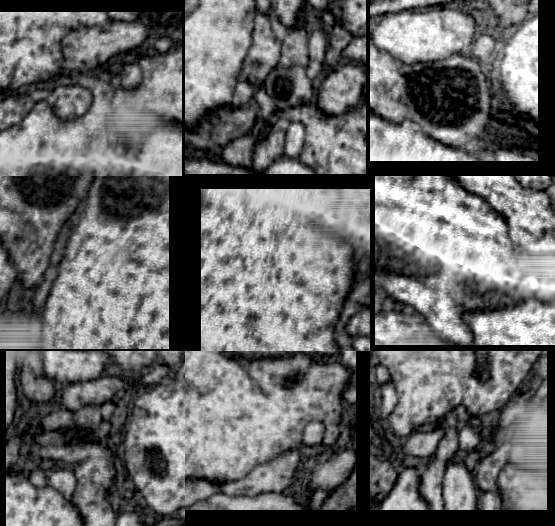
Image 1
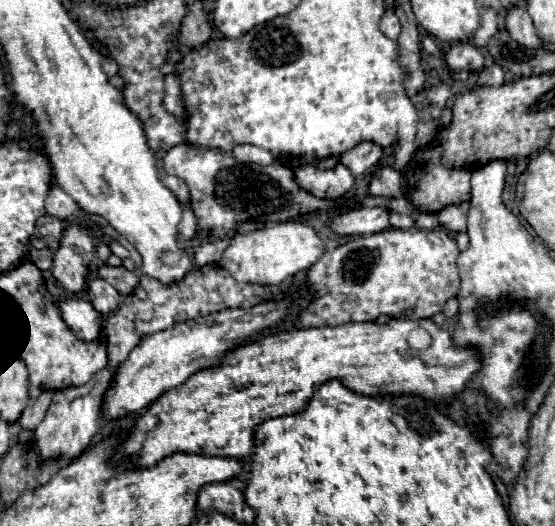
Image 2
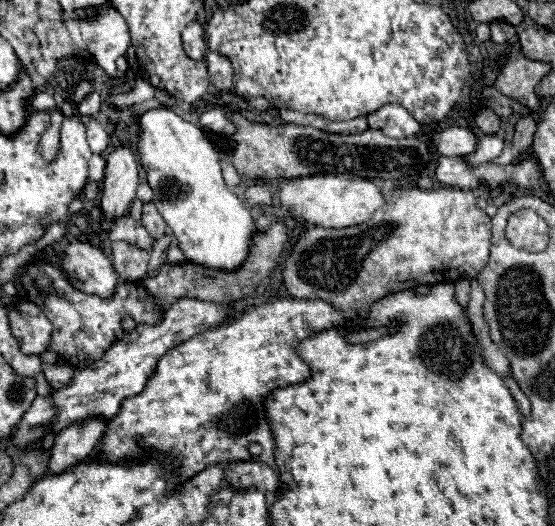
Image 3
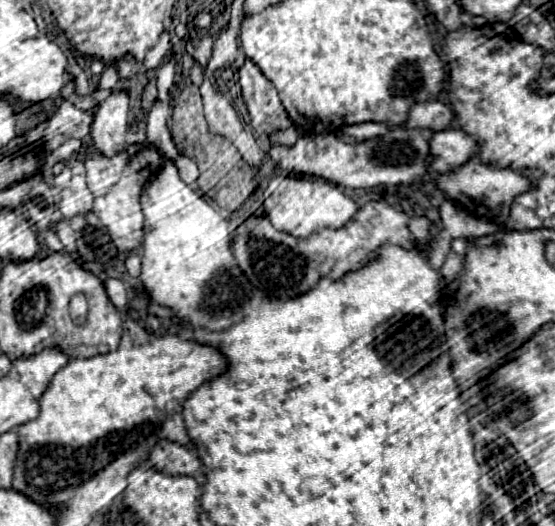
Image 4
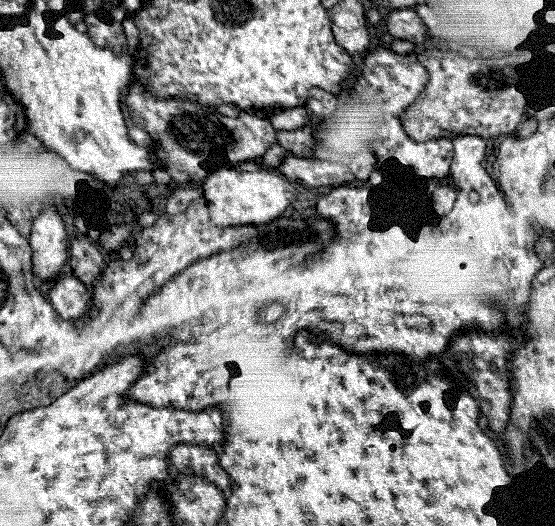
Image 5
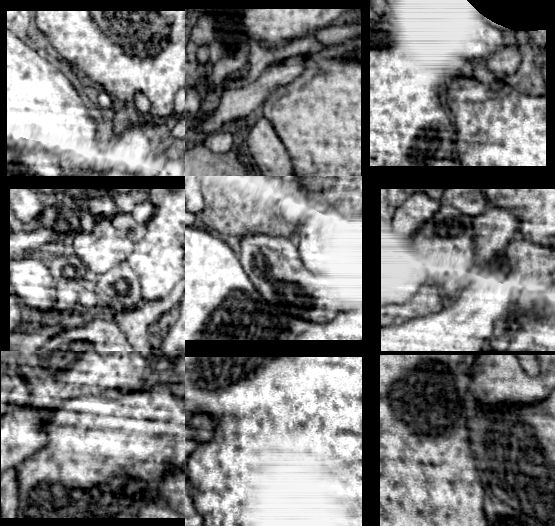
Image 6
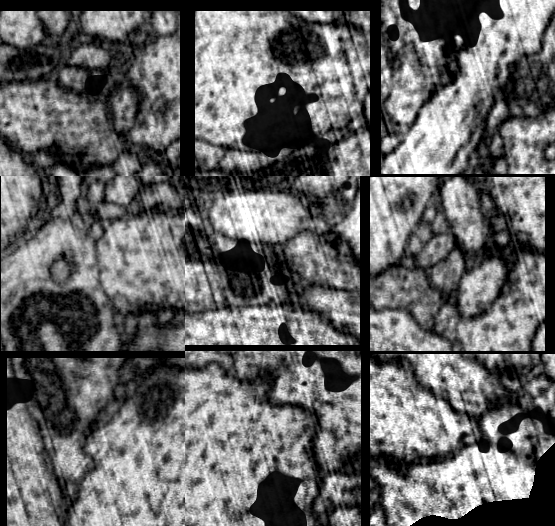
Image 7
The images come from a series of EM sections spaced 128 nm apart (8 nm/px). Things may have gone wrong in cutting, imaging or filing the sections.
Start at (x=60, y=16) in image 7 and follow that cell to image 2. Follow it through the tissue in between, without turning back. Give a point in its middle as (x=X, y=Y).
(x=518, y=22)

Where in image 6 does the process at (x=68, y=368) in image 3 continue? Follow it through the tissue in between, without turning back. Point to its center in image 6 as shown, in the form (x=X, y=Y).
(x=19, y=399)

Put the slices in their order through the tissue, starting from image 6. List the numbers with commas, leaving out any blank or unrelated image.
6, 4, 1, 3, 7, 2, 5

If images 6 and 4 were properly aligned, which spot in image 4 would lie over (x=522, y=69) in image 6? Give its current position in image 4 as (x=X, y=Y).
(x=517, y=4)

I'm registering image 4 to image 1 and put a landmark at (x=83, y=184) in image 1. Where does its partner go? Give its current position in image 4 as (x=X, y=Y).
(x=455, y=346)

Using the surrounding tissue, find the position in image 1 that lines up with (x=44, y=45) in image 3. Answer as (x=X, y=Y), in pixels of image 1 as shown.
(x=537, y=379)

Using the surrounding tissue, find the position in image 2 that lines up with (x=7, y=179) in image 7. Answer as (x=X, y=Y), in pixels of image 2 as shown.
(x=542, y=179)

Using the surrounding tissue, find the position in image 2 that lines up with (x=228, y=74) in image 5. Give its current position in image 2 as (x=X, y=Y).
(x=271, y=118)

